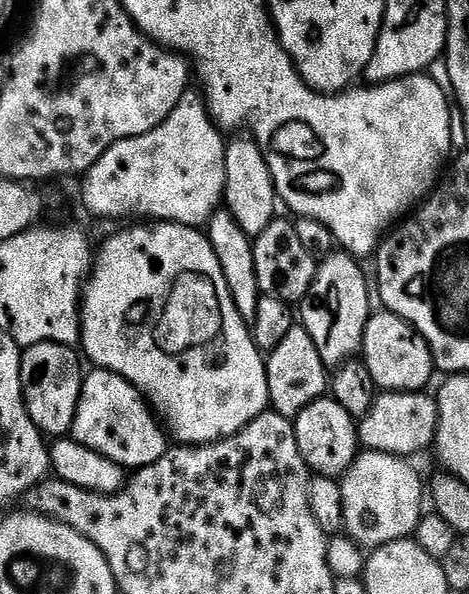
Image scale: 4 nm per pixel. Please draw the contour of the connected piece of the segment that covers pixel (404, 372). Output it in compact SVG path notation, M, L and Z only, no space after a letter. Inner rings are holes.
M387 310L369 316L365 326L363 362L367 365L367 369L371 369L371 377L375 377L375 385L382 392L424 392L429 378L435 375L433 355L429 352L425 338L417 334L413 326L405 320Z

